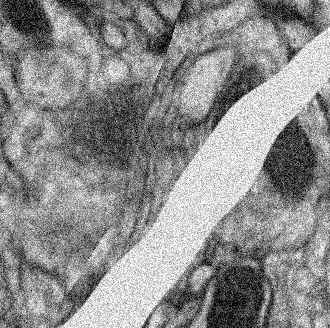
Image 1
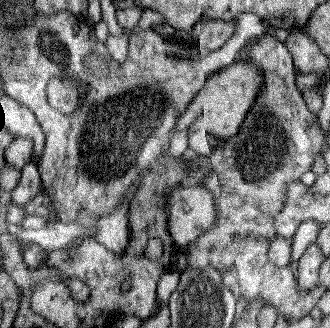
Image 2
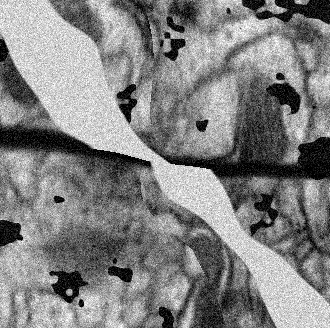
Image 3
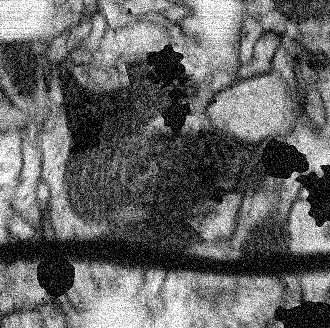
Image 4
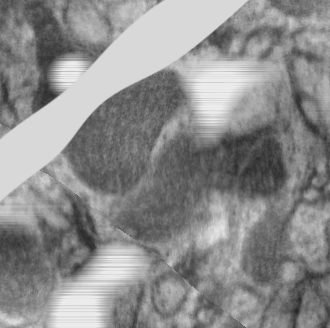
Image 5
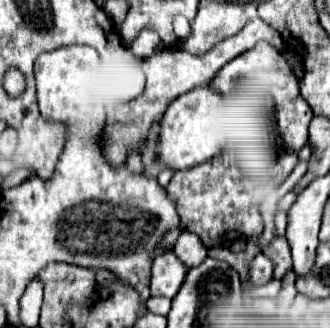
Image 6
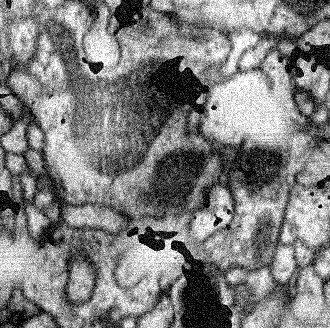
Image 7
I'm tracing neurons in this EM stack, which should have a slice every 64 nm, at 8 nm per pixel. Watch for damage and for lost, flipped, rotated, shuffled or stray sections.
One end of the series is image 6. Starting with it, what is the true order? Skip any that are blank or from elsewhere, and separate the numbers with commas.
6, 3, 1, 2, 7, 5, 4

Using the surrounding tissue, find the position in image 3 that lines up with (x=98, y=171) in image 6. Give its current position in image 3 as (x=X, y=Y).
(x=79, y=188)

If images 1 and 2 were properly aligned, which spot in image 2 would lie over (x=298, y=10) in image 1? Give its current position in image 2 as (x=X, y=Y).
(x=300, y=24)

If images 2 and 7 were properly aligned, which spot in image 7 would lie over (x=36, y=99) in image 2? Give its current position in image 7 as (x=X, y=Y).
(x=33, y=88)

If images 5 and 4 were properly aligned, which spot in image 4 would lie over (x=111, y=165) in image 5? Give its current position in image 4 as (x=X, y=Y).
(x=97, y=194)

